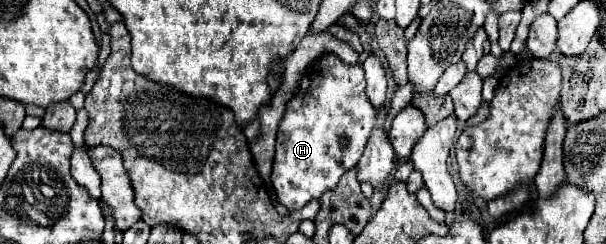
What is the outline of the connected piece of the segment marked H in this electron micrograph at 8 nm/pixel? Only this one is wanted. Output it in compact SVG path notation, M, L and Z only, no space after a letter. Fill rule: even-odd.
M327 52L311 64L299 82L295 96L287 102L279 122L273 158L271 182L279 202L285 204L289 212L297 212L307 202L319 200L323 192L333 190L339 178L359 162L375 126L373 116L375 108L365 96L363 66L359 62L345 64L337 54ZM341 136L349 140L347 148L341 148Z

